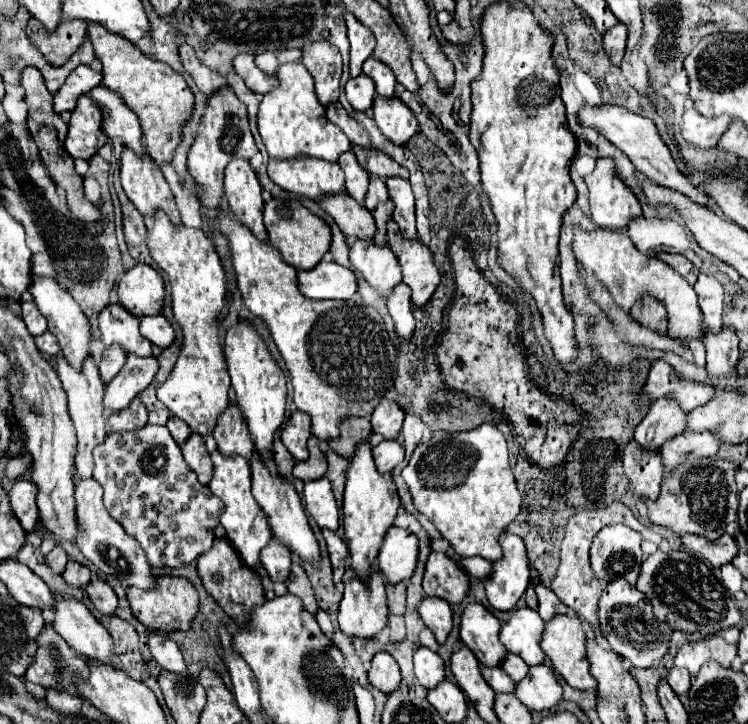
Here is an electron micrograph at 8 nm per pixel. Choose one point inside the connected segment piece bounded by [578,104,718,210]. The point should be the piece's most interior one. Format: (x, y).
(637, 136)

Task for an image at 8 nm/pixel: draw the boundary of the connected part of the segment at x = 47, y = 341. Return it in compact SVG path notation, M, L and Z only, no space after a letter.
M46 330L42 336L38 336L36 338L36 346L38 346L38 350L40 352L44 352L44 354L56 354L60 348L58 348L58 338L50 332L50 330Z

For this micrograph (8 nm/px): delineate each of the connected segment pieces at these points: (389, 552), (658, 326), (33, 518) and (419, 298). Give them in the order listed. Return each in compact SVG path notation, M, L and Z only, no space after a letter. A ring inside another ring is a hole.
M392 526L378 556L378 568L390 584L410 580L418 562L418 538L404 528Z
M641 298L632 307L630 315L634 316L638 322L648 324L654 330L660 330L660 333L667 332L668 312L664 304L660 304L654 298Z
M16 480L12 490L8 492L10 496L10 504L12 510L16 514L16 518L20 520L24 530L34 530L34 526L38 524L38 506L36 506L36 496L38 496L38 488L34 482L28 480Z
M392 218L388 224L388 244L400 260L404 282L412 288L412 304L424 306L440 284L440 274L430 248L420 240L406 240Z

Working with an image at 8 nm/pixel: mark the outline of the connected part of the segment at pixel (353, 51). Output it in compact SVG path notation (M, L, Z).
M346 12L346 26L350 38L350 76L356 78L362 74L362 62L372 56L374 50L374 34L356 20L354 14Z

